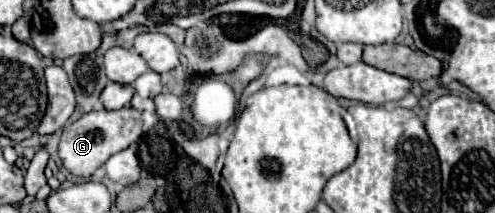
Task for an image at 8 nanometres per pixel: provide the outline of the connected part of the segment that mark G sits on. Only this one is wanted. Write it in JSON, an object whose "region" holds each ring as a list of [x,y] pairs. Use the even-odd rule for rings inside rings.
{"region":[[[125,106],[119,110],[99,110],[99,112],[89,112],[83,114],[79,120],[71,122],[67,128],[63,128],[61,142],[59,142],[59,158],[63,166],[73,174],[73,176],[83,176],[91,178],[91,174],[107,162],[109,156],[125,150],[133,142],[139,140],[143,122],[141,122],[141,112]]]}

